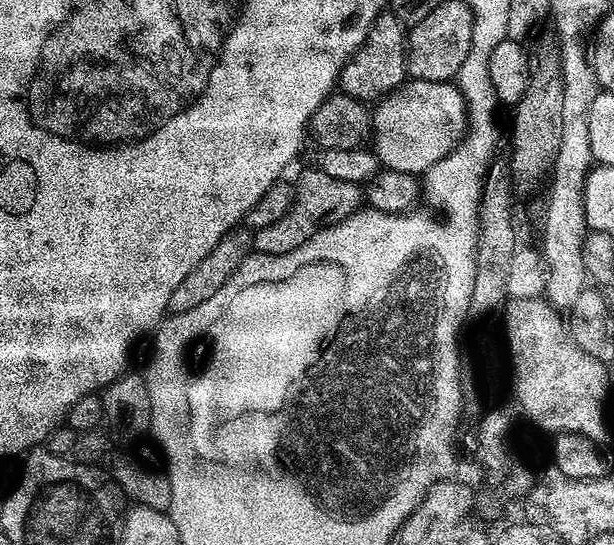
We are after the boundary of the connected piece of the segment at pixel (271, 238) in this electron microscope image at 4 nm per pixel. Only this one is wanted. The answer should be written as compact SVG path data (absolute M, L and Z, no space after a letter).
M313 166L307 168L307 172L294 184L294 204L288 210L288 214L284 214L280 222L272 222L272 226L264 226L253 233L254 252L273 256L288 254L312 239L319 228L337 224L339 220L347 220L353 212L359 211L364 200L364 192L359 185L340 182L340 178L332 178L332 174L324 174Z

